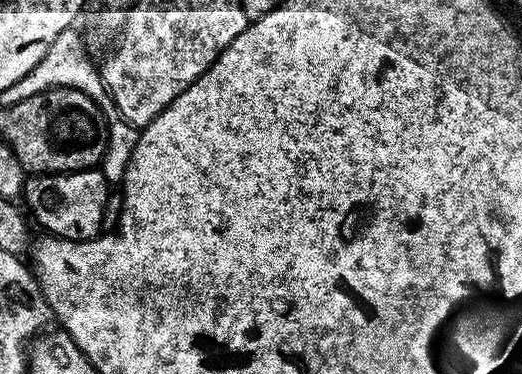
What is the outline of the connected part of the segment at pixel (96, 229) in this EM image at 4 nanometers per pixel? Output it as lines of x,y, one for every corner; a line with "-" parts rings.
98,168
86,169
85,171
77,171
76,173
44,173
42,175
31,175
27,178
27,184
23,187
23,192
21,194
22,200
27,200
26,208
29,210
31,208
30,216
33,218
35,216
35,221
37,224
43,228
52,237
64,237
70,241
89,241
98,236
100,236
101,230
103,229
103,212
105,211
105,203
107,202
107,194
109,192
109,182
106,177
103,176
102,172

